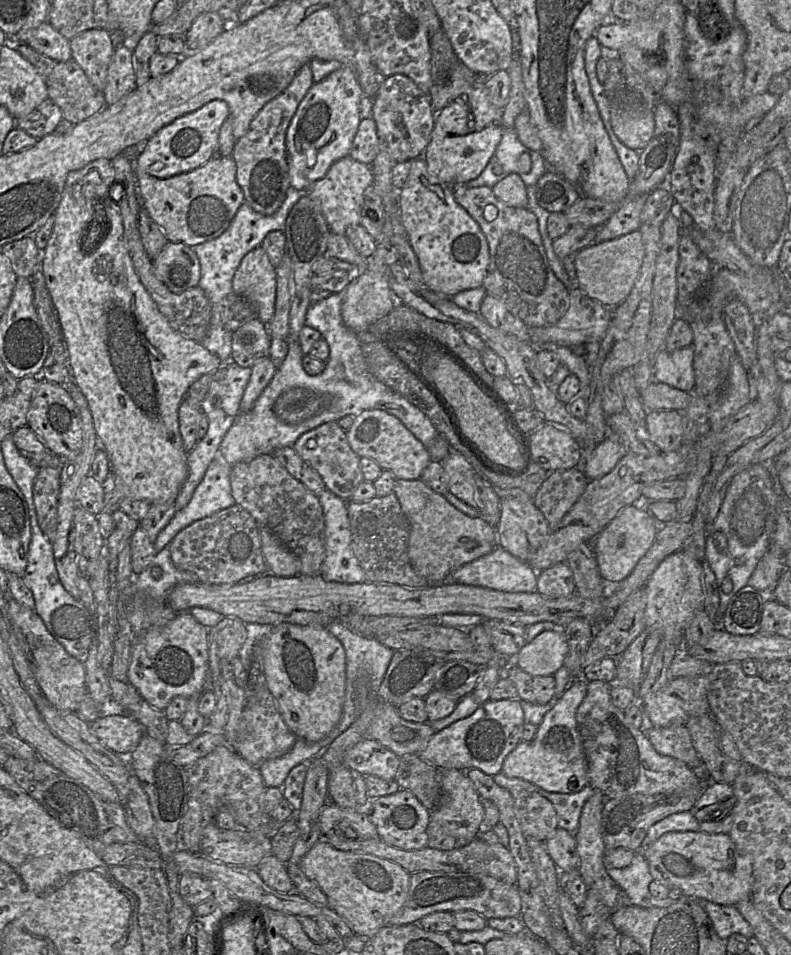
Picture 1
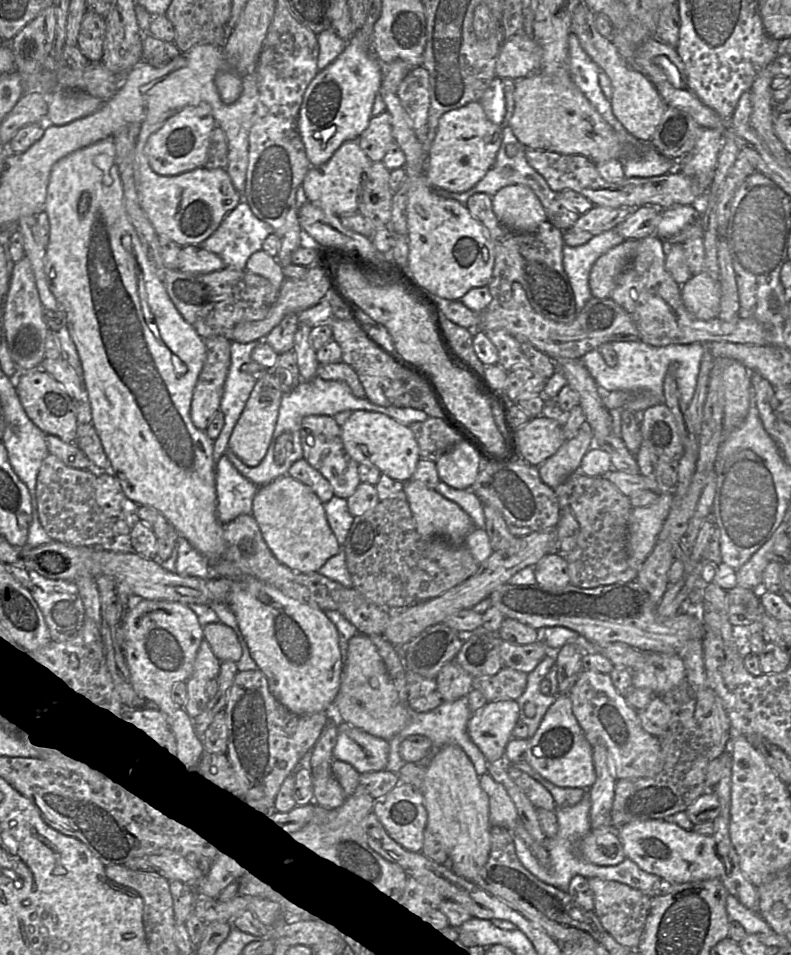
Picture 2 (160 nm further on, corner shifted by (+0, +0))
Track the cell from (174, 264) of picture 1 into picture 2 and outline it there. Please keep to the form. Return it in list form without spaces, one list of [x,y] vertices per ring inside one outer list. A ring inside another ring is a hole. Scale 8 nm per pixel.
[[[190,244],[181,248],[178,270],[182,272],[207,274],[225,268],[223,260],[201,244]]]

